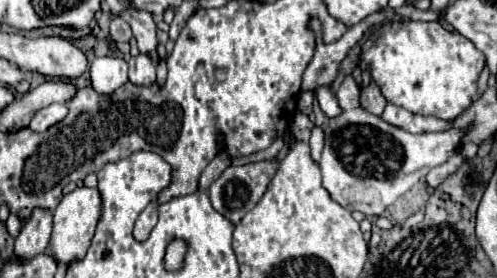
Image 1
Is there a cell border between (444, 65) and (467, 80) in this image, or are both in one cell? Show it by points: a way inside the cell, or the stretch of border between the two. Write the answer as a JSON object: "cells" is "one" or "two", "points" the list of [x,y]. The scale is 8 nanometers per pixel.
{"cells":"one","points":[[457,66]]}

